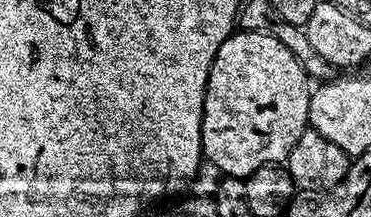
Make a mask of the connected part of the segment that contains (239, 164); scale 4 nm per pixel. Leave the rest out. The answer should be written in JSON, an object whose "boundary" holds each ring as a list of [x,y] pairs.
{"boundary":[[[237,30],[218,49],[208,70],[208,84],[204,94],[204,116],[200,132],[202,133],[203,158],[218,165],[221,176],[233,179],[247,179],[258,169],[280,165],[287,160],[294,141],[302,137],[309,126],[308,97],[310,80],[302,65],[272,35],[257,31]]]}

